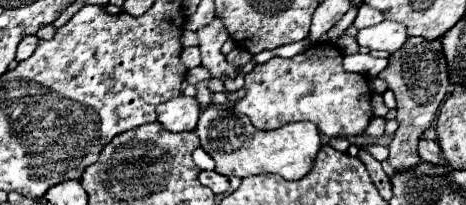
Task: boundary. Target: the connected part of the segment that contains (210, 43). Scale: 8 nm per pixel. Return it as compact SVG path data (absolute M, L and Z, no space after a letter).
M214 18L210 24L200 28L198 32L200 40L200 52L202 52L202 66L206 66L212 74L212 78L224 78L224 76L236 76L234 66L226 62L226 56L222 54L222 46L228 40L228 32L224 28L222 18Z

